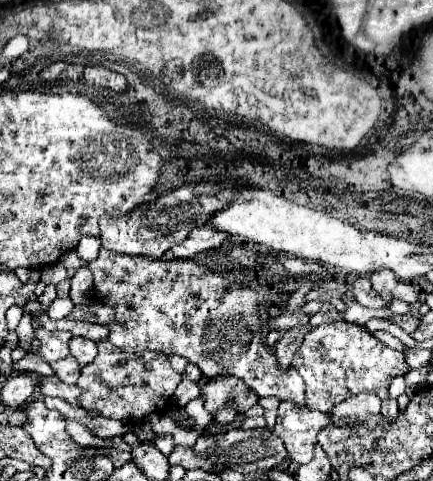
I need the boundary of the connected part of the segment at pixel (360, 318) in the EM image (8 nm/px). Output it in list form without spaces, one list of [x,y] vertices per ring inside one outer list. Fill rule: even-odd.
[[[348,291],[344,297],[342,297],[344,305],[346,305],[346,311],[344,311],[344,319],[346,321],[352,321],[352,323],[358,323],[358,325],[364,325],[368,319],[390,319],[394,313],[388,309],[388,307],[380,307],[380,309],[368,309],[368,307],[362,307],[354,295]]]

